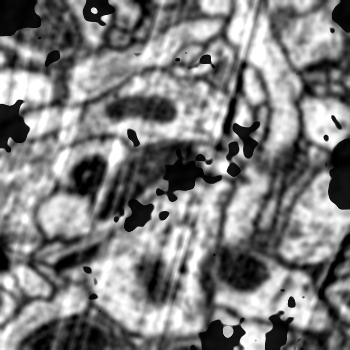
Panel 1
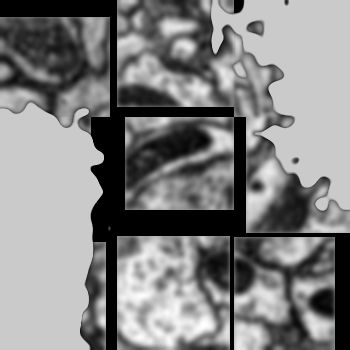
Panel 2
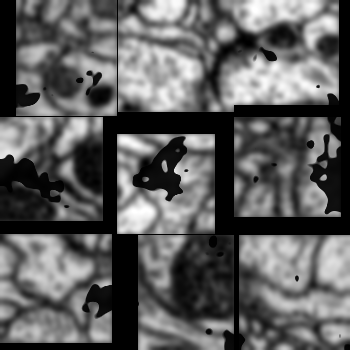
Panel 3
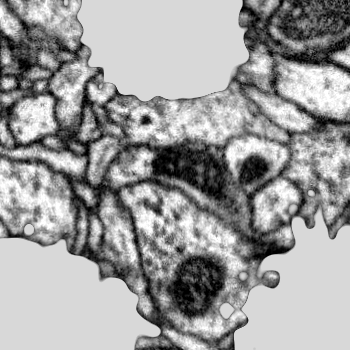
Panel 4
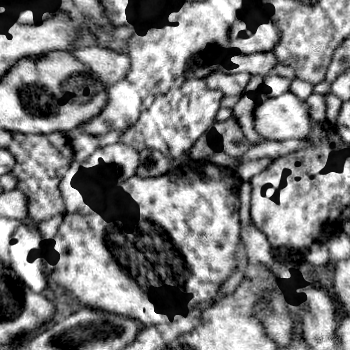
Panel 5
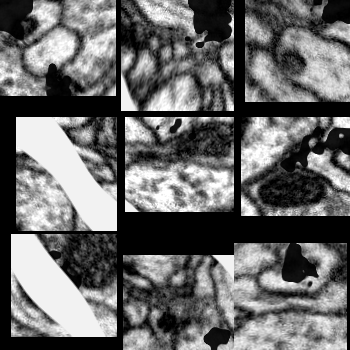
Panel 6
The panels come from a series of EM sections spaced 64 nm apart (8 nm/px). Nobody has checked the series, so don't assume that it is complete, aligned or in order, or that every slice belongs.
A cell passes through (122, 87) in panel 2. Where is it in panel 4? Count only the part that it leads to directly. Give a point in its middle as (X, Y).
(207, 103)

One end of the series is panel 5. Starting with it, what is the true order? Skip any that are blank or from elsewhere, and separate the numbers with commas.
5, 3, 6, 4, 1, 2

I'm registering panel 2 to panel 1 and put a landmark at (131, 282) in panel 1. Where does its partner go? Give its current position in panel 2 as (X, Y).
(135, 291)

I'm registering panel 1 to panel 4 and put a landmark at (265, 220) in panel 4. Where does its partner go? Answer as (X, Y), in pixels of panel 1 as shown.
(79, 225)

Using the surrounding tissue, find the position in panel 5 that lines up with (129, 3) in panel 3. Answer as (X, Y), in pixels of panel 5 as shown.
(334, 123)

